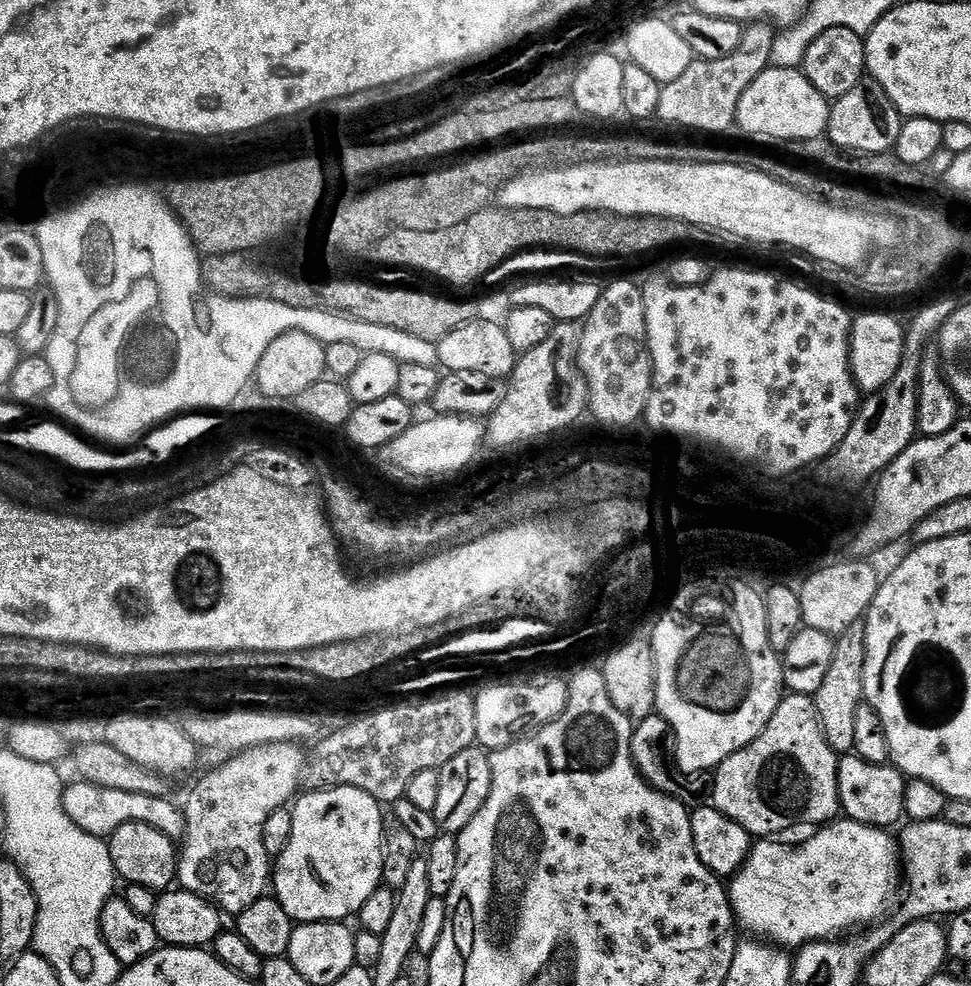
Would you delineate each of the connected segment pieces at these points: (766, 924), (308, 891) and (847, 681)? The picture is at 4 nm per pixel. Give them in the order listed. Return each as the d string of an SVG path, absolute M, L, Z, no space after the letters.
M837 818L813 832L816 833L801 848L788 849L786 845L776 844L780 842L768 838L760 838L753 843L744 865L727 885L733 917L743 931L745 928L758 935L755 937L796 948L805 942L835 937L835 932L843 928L871 925L880 918L880 910L892 890L894 870L898 868L897 841L893 837L891 840L885 829L871 828L868 824L847 818Z
M324 786L312 791L316 792L308 792L295 801L290 840L275 857L270 884L273 889L276 887L274 899L290 914L292 921L301 924L323 920L344 922L349 919L347 916L360 913L366 898L381 887L384 879L384 812L380 801L361 788Z
M844 634L835 641L834 658L830 670L822 678L822 684L814 689L816 717L824 731L826 742L837 754L848 754L854 749L854 714L864 700L864 642L863 639L851 640Z

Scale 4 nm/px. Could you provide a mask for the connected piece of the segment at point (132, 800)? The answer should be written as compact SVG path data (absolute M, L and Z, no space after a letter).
M72 782L64 789L64 809L66 814L86 834L94 834L107 838L118 830L118 826L126 826L130 822L142 822L146 826L154 826L162 830L162 834L173 838L183 837L184 814L179 803L171 804L164 796L147 796L141 792L127 792L117 788L103 788L97 784Z

